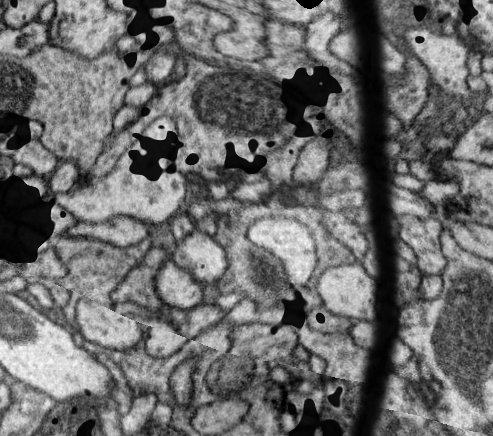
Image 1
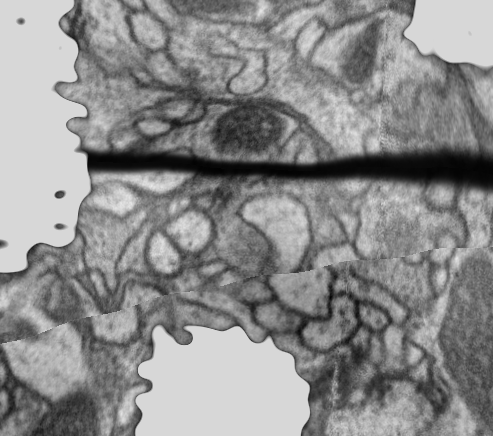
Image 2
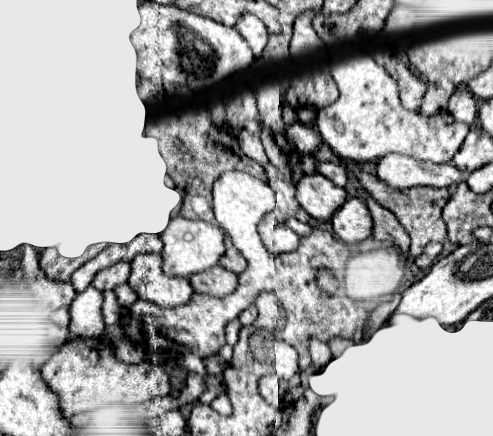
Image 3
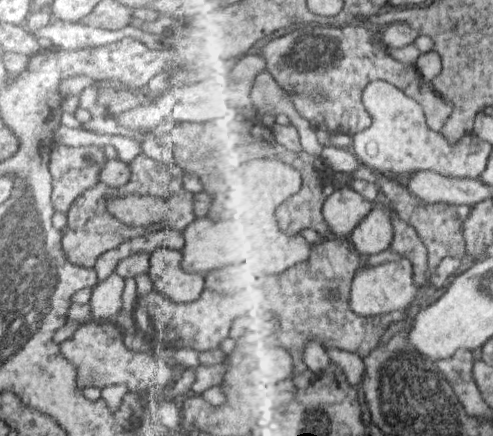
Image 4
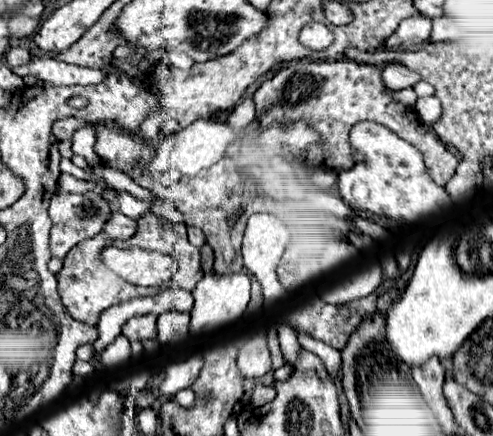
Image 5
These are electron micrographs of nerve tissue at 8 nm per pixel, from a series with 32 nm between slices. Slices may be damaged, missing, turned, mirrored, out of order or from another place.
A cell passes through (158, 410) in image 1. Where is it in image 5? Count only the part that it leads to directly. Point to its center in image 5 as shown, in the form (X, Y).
(291, 347)

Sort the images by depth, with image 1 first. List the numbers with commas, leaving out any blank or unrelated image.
1, 2, 3, 4, 5

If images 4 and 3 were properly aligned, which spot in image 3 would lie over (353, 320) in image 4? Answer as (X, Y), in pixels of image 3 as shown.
(348, 308)

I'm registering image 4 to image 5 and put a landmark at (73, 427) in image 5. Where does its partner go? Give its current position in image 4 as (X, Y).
(91, 426)

